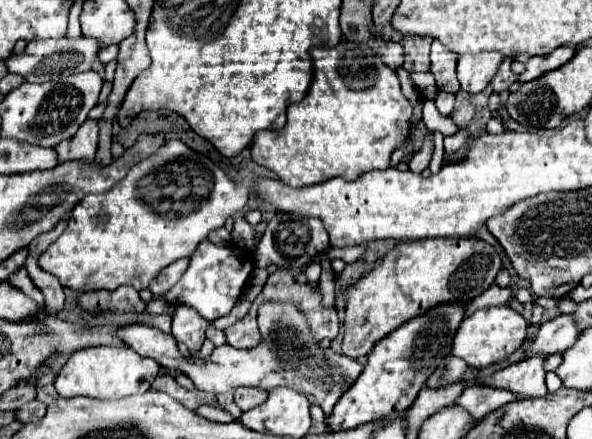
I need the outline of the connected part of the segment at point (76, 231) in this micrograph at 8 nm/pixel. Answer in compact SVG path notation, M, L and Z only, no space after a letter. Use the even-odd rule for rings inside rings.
M167 140L155 154L137 162L129 174L105 194L85 196L71 212L63 234L41 254L39 266L57 276L61 286L71 290L115 290L121 284L131 284L145 290L149 282L171 262L191 256L209 232L221 228L227 218L247 204L247 188L231 182L221 168L207 156L191 150L181 140Z

